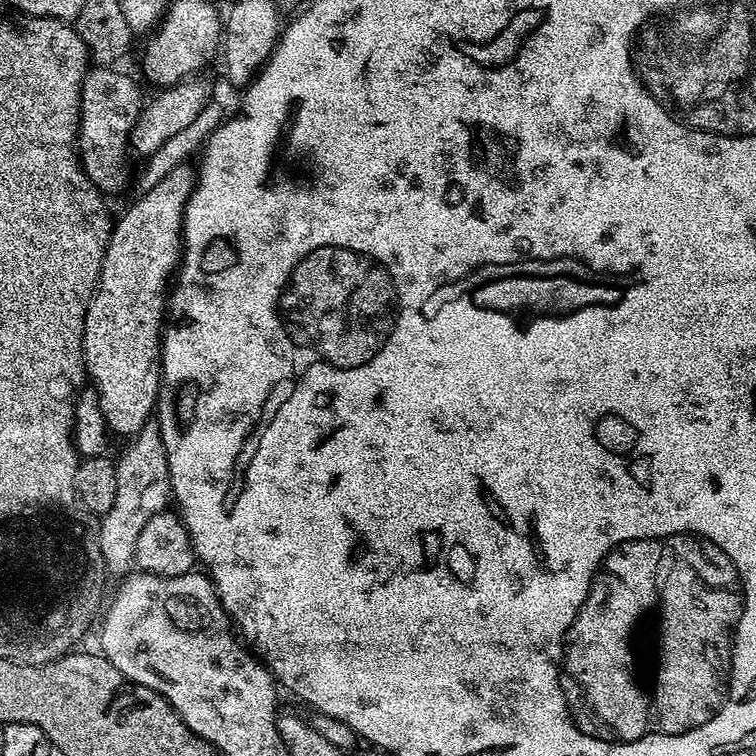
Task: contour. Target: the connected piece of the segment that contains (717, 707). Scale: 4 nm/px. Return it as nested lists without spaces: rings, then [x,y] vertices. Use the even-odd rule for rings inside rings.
[[[680,528],[680,532],[660,532],[660,536],[624,536],[624,540],[612,540],[604,552],[600,552],[600,560],[596,560],[596,568],[592,568],[592,576],[588,576],[588,588],[584,588],[584,596],[580,596],[580,604],[576,604],[576,612],[572,612],[572,620],[564,624],[564,632],[560,632],[560,656],[556,656],[556,688],[560,688],[560,700],[564,700],[564,716],[568,716],[568,724],[580,732],[580,736],[588,736],[588,740],[596,740],[596,744],[612,744],[612,748],[624,748],[624,744],[640,744],[640,740],[676,740],[676,736],[692,736],[692,732],[700,732],[700,728],[708,728],[716,716],[724,716],[724,708],[732,704],[732,684],[736,684],[736,644],[740,644],[740,624],[744,624],[744,612],[748,612],[748,584],[744,584],[744,572],[740,572],[740,564],[732,560],[732,552],[728,548],[720,548],[712,536],[704,536],[704,532],[692,532],[692,528]]]

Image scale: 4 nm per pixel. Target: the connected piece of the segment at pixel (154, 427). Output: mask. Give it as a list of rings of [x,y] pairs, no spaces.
[[[155,422],[144,424],[142,430],[131,437],[127,444],[124,455],[115,461],[118,494],[114,494],[114,506],[110,506],[98,524],[107,575],[117,578],[123,578],[133,571],[138,534],[142,534],[150,518],[169,507],[172,494],[166,446],[162,442],[160,425]]]

